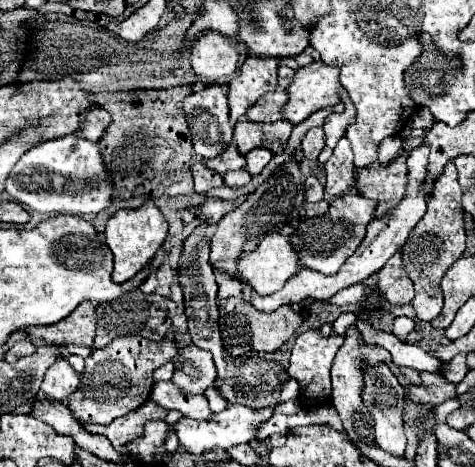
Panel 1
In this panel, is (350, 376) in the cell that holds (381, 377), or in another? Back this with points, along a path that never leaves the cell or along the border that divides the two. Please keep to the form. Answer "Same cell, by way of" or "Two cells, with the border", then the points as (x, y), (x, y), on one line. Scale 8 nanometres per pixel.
Two cells, with the border (375, 444), (374, 419), (362, 400), (364, 362), (370, 362), (372, 366), (378, 366), (379, 363), (386, 363), (389, 366)

